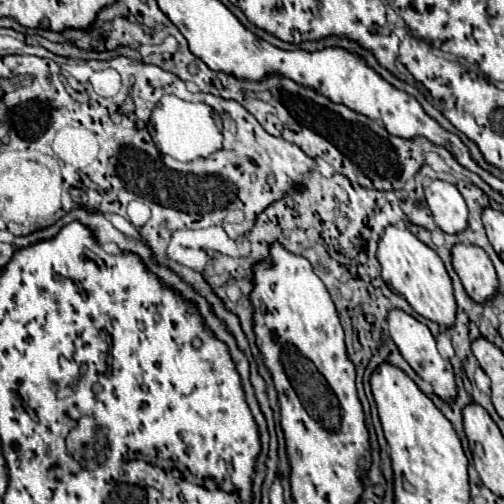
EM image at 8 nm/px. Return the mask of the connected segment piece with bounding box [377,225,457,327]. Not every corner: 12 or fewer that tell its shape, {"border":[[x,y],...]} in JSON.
{"border":[[389,225],[377,245],[389,289],[439,325],[453,321],[441,257]]}

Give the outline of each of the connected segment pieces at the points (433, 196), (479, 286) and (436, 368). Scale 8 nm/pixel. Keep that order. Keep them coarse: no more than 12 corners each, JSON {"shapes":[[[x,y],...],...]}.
{"shapes":[[[431,181],[427,205],[445,233],[467,225],[467,205],[455,185]],[[477,245],[451,249],[453,269],[469,297],[489,301],[497,273]],[[401,309],[387,315],[387,333],[445,401],[457,393],[453,367],[429,327]]]}

